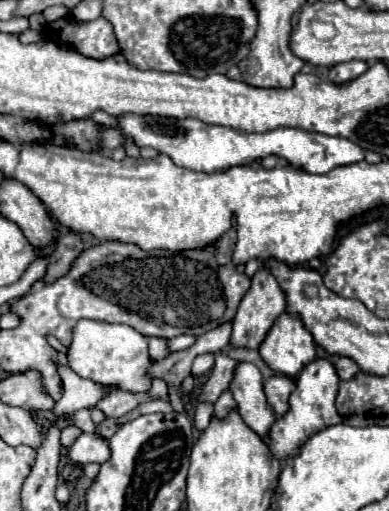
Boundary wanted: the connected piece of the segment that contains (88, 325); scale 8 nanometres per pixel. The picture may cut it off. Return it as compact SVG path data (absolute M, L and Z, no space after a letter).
M80 319L74 329L74 341L68 347L68 365L84 379L106 387L116 387L120 391L144 393L152 387L152 377L148 375L152 365L148 341L130 325Z

